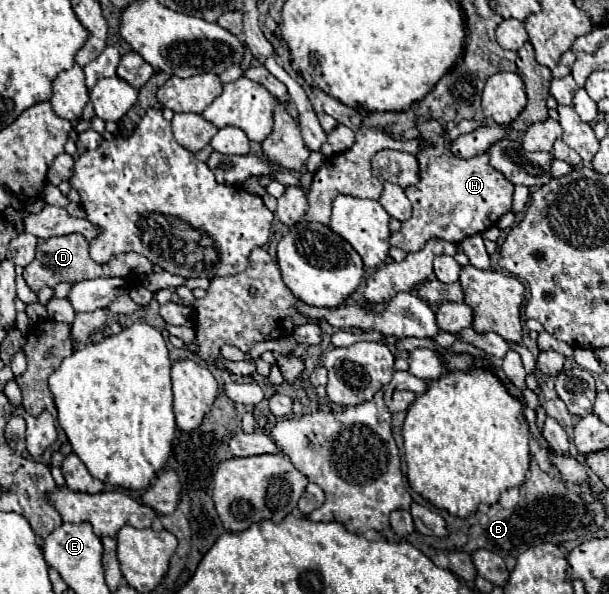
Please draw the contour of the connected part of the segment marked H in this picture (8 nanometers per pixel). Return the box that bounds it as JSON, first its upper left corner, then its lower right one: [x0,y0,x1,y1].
[389,121,513,251]

